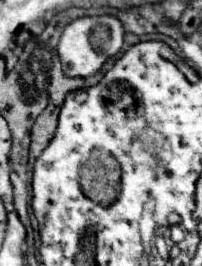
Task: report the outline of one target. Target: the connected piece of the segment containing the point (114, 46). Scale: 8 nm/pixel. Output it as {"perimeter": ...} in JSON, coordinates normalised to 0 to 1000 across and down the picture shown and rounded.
{"perimeter":[[[411,60],[351,83],[292,150],[282,195],[302,218],[302,256],[332,293],[441,293],[500,263],[500,248],[569,211],[609,173],[609,90],[559,60]]]}

